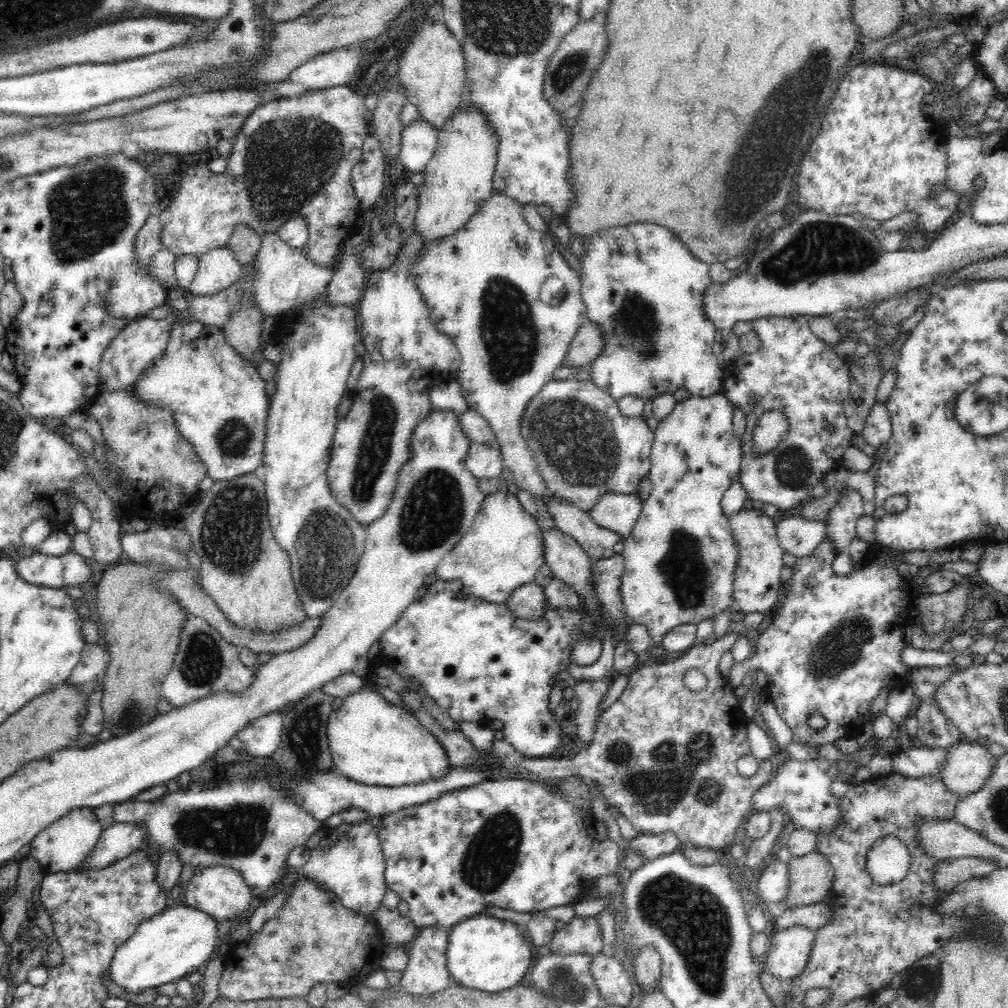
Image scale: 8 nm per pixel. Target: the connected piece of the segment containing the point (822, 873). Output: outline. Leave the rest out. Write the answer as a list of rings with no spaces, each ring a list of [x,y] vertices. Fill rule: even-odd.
[[[817,850],[792,858],[788,874],[789,887],[785,904],[789,908],[823,902],[828,899],[835,881],[830,861]]]

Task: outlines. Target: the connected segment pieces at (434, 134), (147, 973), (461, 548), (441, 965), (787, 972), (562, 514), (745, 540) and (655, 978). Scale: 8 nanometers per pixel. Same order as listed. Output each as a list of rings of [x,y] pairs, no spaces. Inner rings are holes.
[[[418,119],[401,132],[400,162],[407,175],[425,173],[437,147],[438,131]]]
[[[187,904],[164,909],[162,913],[140,923],[136,932],[116,948],[108,966],[108,976],[127,993],[140,994],[146,988],[174,983],[196,972],[196,968],[207,963],[218,944],[216,922],[204,912]]]
[[[492,492],[484,496],[472,526],[438,563],[436,578],[462,582],[461,595],[471,594],[489,603],[507,606],[512,592],[535,582],[538,570],[545,563],[544,530],[511,492]]]
[[[426,926],[418,929],[418,934],[406,946],[407,965],[402,971],[402,977],[396,986],[397,991],[419,997],[432,996],[448,988],[453,983],[446,968],[446,950],[449,930],[438,926]]]
[[[792,926],[770,933],[765,969],[786,985],[807,967],[815,932],[805,926]]]
[[[560,498],[550,499],[547,509],[562,532],[569,534],[592,559],[619,559],[624,550],[625,538],[607,528],[600,528],[587,512]]]
[[[752,508],[750,511],[742,509],[736,513],[736,516],[729,517],[730,526],[733,530],[734,540],[738,549],[739,561],[735,572],[735,583],[733,586],[733,599],[736,611],[740,615],[753,612],[768,612],[774,602],[776,602],[776,592],[782,585],[780,581],[780,572],[784,568],[783,550],[777,541],[775,524],[772,518],[768,517],[762,511]]]
[[[644,947],[632,962],[634,978],[640,994],[647,995],[661,986],[661,960],[654,947]]]

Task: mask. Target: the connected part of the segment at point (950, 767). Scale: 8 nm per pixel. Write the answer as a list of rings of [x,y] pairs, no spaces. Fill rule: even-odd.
[[[978,742],[947,748],[947,759],[938,775],[950,792],[972,794],[990,782],[997,757]]]

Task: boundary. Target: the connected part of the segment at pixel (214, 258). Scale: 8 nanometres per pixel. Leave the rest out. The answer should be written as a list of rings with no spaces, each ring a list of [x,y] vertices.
[[[215,249],[199,256],[198,271],[189,287],[195,296],[216,296],[243,277],[243,270],[230,249]]]

